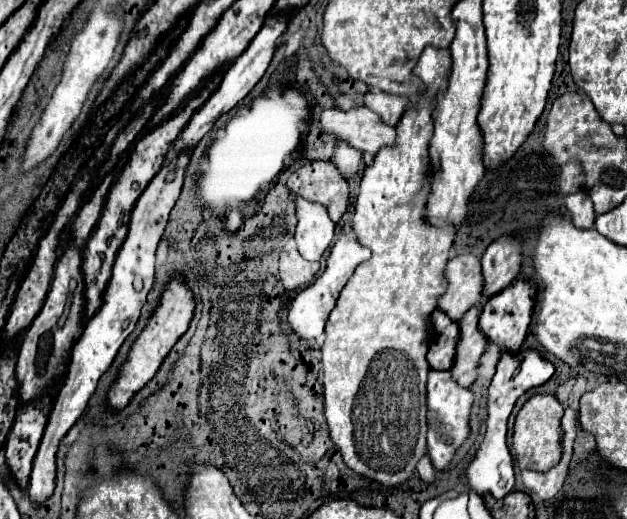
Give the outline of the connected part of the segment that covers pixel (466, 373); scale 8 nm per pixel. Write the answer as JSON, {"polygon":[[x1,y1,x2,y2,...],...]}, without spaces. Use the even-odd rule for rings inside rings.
{"polygon":[[474,306,464,314,464,318,456,320,460,326,460,342,456,344,456,358,452,364,450,374,454,380,468,388,476,380,476,364,480,354,486,350,486,338,478,330,478,316,480,316,482,306]]}

